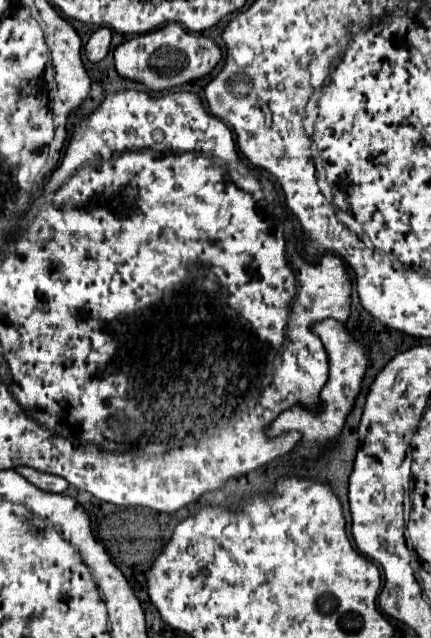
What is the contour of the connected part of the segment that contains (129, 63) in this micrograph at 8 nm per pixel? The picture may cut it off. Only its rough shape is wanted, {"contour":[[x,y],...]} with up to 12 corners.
{"contour":[[180,24],[122,42],[122,78],[164,92],[220,62],[214,40]]}

